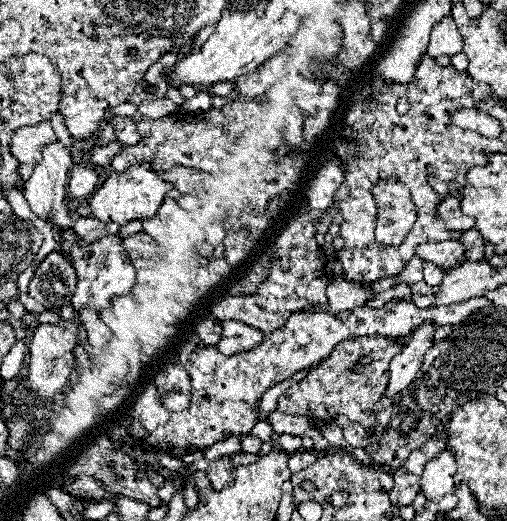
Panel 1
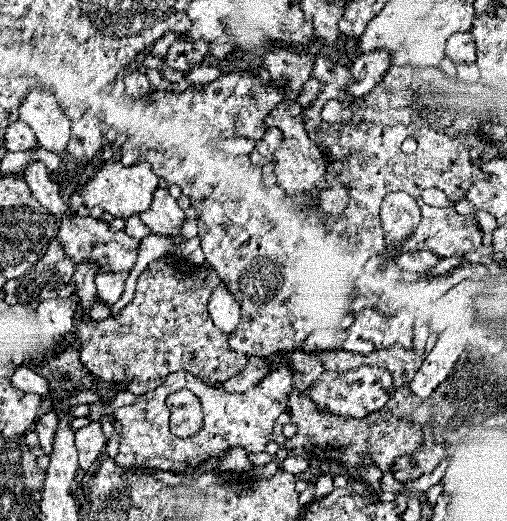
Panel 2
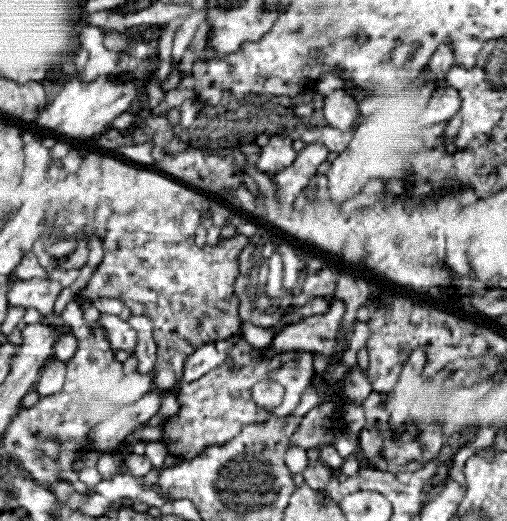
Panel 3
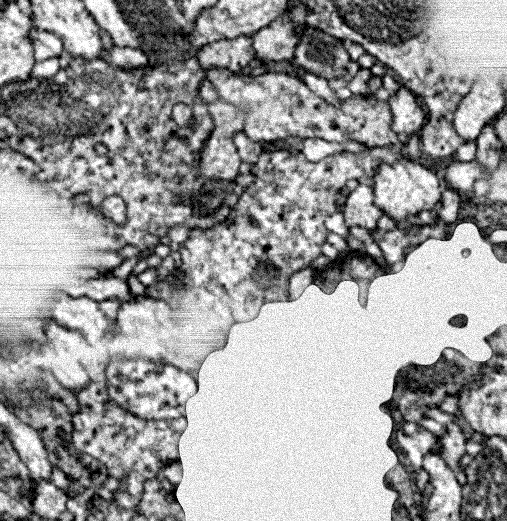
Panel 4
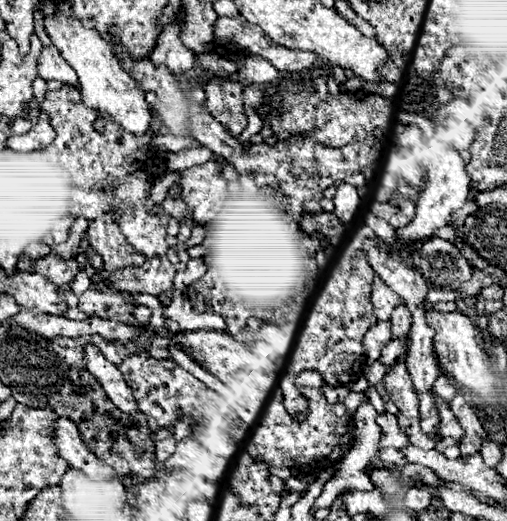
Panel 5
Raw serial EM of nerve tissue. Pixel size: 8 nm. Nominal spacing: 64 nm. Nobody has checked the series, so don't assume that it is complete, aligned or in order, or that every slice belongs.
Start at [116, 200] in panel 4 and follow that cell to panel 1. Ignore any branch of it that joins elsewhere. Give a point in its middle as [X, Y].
[397, 210]

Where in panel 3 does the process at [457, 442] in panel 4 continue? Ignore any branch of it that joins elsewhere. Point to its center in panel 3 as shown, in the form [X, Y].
[66, 347]

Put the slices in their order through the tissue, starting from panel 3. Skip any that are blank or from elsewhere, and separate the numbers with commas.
3, 5, 1, 2, 4

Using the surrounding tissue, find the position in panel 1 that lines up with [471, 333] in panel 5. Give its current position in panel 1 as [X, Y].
[29, 349]

